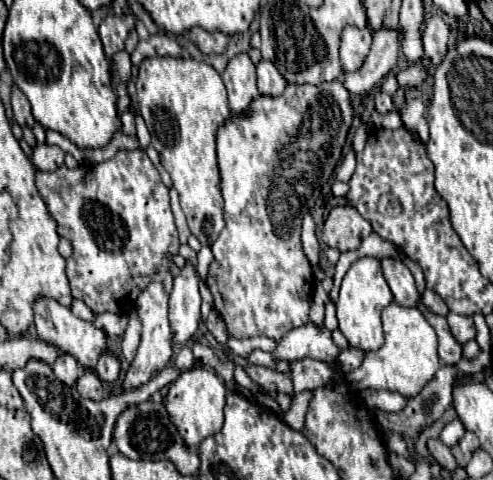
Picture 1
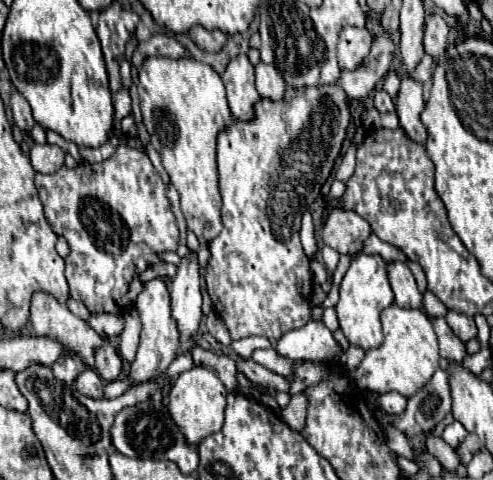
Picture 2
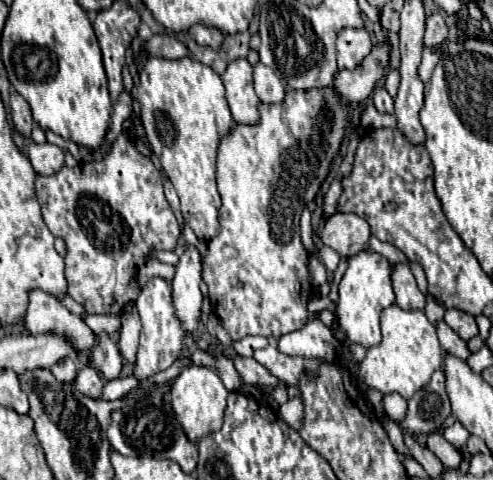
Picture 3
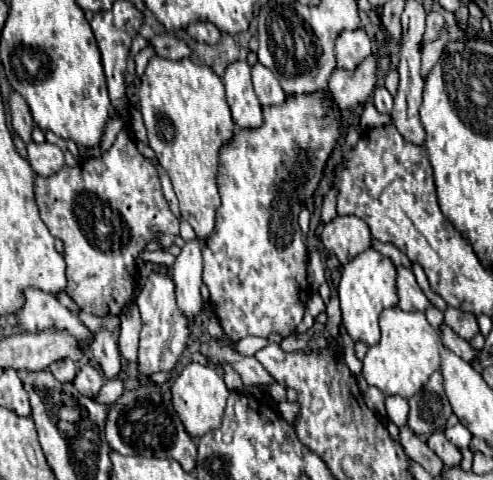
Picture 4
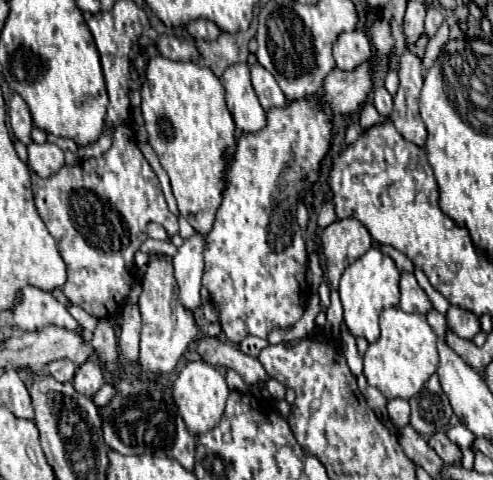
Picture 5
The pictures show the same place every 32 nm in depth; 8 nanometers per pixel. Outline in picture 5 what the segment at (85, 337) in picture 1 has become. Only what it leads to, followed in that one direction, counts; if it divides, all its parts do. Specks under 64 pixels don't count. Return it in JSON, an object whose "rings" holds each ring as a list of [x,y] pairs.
{"rings":[[[24,286],[18,290],[14,308],[10,310],[14,324],[20,330],[44,328],[44,324],[56,324],[60,328],[72,328],[72,332],[82,332],[68,310],[50,294],[36,286]]]}

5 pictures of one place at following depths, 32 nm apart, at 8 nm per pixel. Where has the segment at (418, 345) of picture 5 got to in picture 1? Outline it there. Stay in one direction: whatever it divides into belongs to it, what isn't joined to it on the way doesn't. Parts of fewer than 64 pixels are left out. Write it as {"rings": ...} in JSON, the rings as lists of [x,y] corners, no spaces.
{"rings":[[[396,302],[382,310],[382,324],[386,338],[384,346],[374,352],[366,352],[360,368],[346,374],[346,380],[356,390],[392,390],[404,398],[412,398],[440,368],[436,332],[418,308],[400,308]]]}

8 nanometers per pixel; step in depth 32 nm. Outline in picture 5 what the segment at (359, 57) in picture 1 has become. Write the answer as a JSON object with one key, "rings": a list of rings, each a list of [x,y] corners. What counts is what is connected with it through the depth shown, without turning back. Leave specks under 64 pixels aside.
{"rings":[[[362,30],[344,32],[338,36],[332,52],[340,70],[354,70],[370,58],[370,40]]]}

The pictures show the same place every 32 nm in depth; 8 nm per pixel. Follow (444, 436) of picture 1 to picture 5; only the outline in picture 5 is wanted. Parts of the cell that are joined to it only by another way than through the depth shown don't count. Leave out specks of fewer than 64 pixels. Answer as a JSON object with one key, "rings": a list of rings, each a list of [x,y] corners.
{"rings":[[[458,424],[458,426],[450,428],[450,430],[448,430],[448,438],[450,438],[452,442],[456,442],[462,450],[464,450],[464,448],[472,448],[472,444],[474,444],[474,440],[476,440],[476,436],[474,436],[468,428],[464,428],[464,424]]]}

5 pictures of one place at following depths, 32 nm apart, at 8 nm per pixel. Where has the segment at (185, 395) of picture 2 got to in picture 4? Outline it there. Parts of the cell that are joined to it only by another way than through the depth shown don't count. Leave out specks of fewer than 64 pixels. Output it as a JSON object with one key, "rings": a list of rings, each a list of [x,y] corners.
{"rings":[[[190,362],[172,384],[172,404],[180,420],[184,420],[184,428],[188,428],[188,434],[192,438],[200,438],[204,436],[204,432],[212,432],[220,426],[226,408],[226,398],[228,398],[228,388],[224,384],[220,370],[216,370],[214,366]]]}

